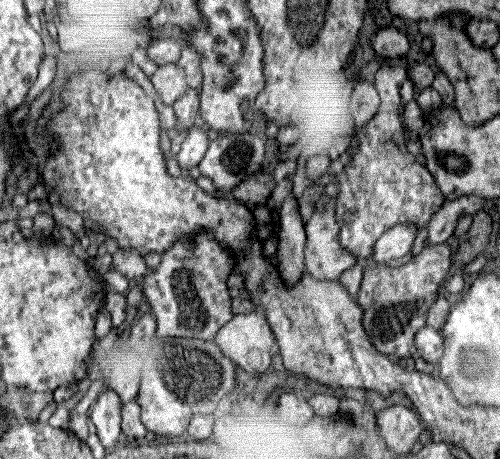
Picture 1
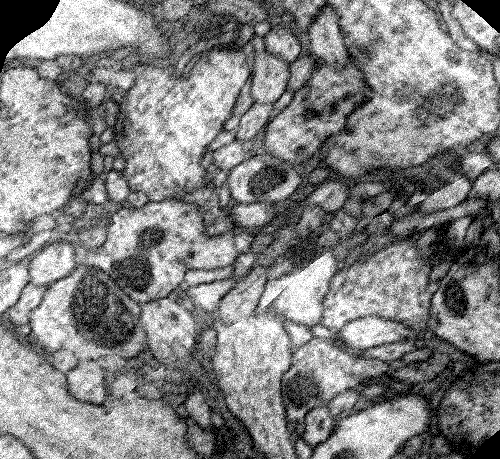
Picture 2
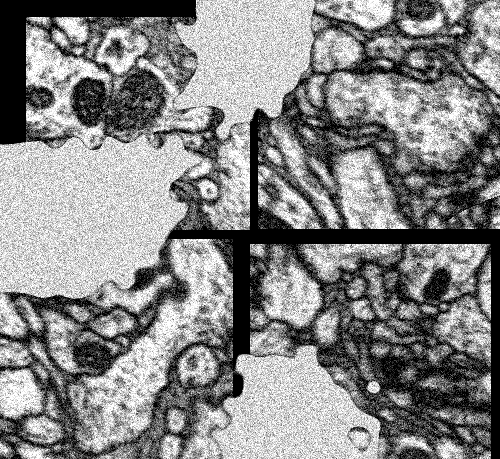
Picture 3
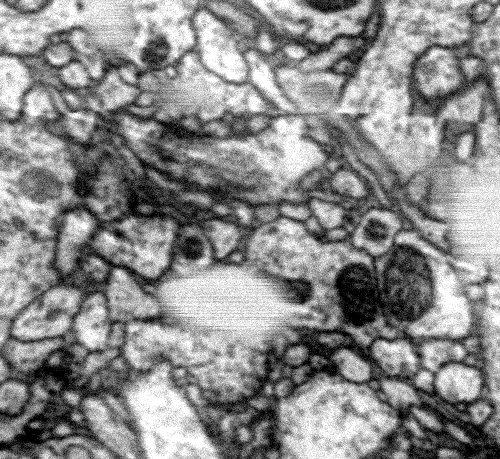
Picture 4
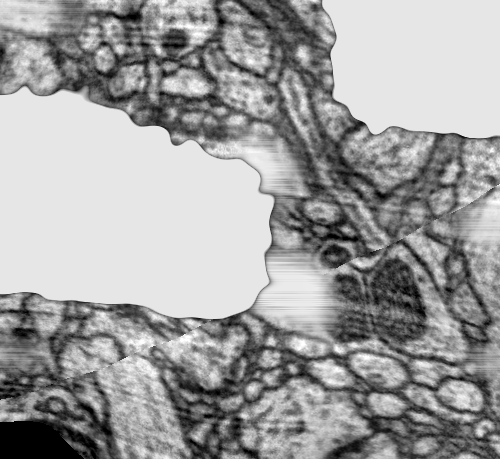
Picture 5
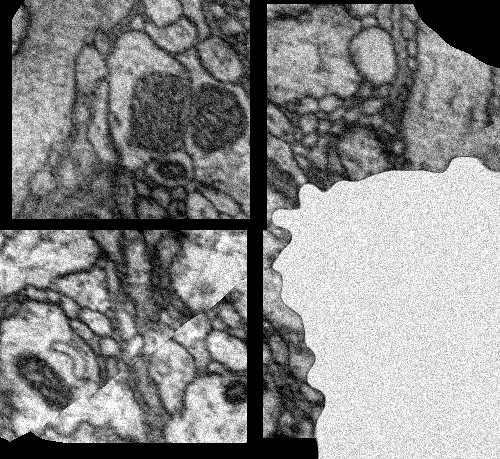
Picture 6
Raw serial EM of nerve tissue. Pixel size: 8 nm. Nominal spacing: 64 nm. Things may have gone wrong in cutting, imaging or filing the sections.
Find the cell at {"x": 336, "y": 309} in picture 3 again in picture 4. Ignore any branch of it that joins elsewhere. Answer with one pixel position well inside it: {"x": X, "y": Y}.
{"x": 79, "y": 120}

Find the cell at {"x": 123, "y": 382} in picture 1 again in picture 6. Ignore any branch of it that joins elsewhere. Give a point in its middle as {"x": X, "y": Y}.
{"x": 219, "y": 58}

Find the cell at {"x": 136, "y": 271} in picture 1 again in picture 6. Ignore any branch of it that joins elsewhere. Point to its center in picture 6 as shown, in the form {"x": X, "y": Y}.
{"x": 306, "y": 123}

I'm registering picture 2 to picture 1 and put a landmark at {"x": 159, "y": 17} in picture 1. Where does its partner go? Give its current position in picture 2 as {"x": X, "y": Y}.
{"x": 301, "y": 16}

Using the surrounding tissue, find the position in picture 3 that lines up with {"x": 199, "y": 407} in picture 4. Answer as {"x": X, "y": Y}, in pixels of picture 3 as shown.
{"x": 396, "y": 163}

